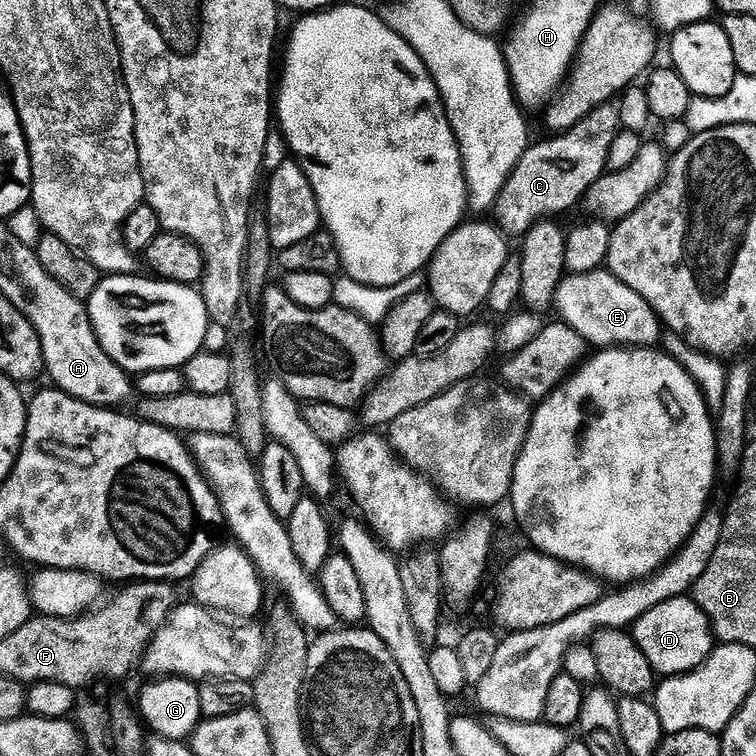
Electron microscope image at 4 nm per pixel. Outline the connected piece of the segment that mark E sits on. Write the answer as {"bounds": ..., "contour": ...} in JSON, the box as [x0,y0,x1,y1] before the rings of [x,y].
{"bounds":[554,270,662,350],"contour":[[[607,270],[587,272],[581,276],[572,276],[560,281],[554,301],[555,311],[560,311],[559,319],[569,324],[575,332],[582,334],[582,338],[589,345],[600,350],[607,350],[617,346],[627,346],[632,350],[648,350],[659,345],[662,340],[662,321],[646,301],[637,292],[627,286]]]}

